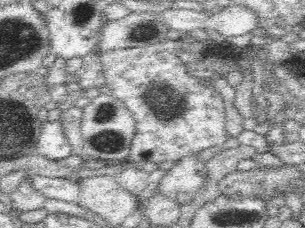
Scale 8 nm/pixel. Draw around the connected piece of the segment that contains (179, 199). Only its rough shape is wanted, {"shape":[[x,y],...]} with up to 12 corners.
{"shape":[[198,153],[166,172],[158,193],[184,206],[206,180]]}

